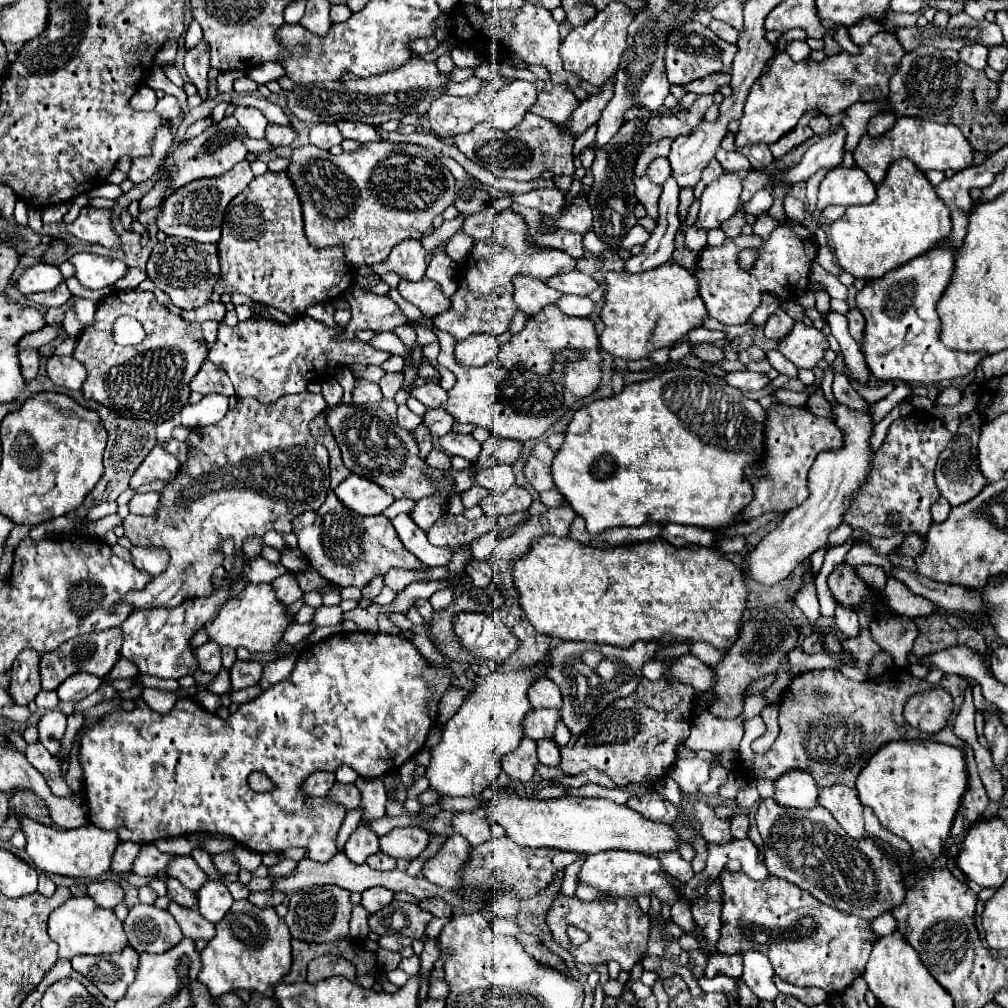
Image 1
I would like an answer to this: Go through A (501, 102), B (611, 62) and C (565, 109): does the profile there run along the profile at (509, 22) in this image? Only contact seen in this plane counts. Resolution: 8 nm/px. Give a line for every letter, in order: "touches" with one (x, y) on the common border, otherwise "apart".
A: apart
B: touches (563, 64)
C: touches (562, 84)

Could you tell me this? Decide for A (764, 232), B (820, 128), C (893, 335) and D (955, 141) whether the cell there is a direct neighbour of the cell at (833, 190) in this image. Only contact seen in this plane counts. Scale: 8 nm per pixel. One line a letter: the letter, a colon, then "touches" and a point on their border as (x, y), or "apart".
A: apart
B: apart
C: apart
D: touches (866, 174)

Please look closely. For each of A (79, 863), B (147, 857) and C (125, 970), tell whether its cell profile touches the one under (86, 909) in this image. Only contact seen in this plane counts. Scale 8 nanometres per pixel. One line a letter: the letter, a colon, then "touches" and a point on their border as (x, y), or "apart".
A: apart
B: apart
C: touches (100, 953)

